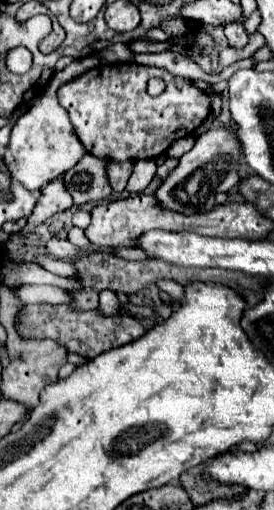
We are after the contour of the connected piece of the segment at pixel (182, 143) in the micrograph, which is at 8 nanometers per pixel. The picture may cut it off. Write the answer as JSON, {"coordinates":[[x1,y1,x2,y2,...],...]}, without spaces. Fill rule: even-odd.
{"coordinates":[[185,137,185,139,175,141,175,143,169,147,167,157,169,157,169,159,177,159,177,157,181,157,183,153,187,153,187,151,193,147,193,143,195,143,195,139,193,139,193,137]]}

